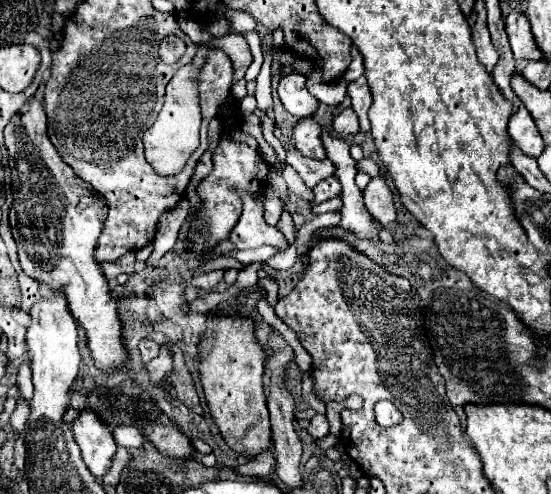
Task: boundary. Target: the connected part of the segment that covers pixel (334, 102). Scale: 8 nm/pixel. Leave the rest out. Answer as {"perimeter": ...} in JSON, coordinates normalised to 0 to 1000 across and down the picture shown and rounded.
{"perimeter":[[[570,146],[559,162],[559,182],[566,194],[574,194],[592,215],[617,215],[628,198],[628,166],[613,162],[606,170],[584,170],[577,166],[577,150]]]}

